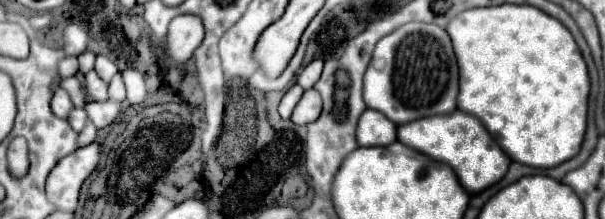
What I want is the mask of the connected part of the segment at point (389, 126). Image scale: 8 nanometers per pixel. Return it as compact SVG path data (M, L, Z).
M365 109L357 123L357 143L359 147L385 147L397 141L397 125L387 121L381 113Z

